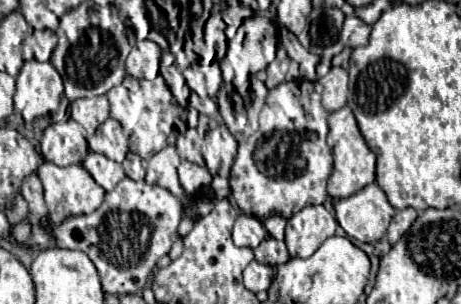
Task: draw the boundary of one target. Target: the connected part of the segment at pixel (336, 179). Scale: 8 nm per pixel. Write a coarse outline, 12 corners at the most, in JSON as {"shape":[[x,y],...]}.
{"shape":[[349,107],[329,113],[331,197],[375,183],[375,155]]}

